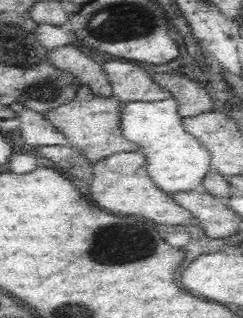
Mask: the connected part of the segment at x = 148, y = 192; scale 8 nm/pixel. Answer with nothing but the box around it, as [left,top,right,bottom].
[90,150,201,224]

